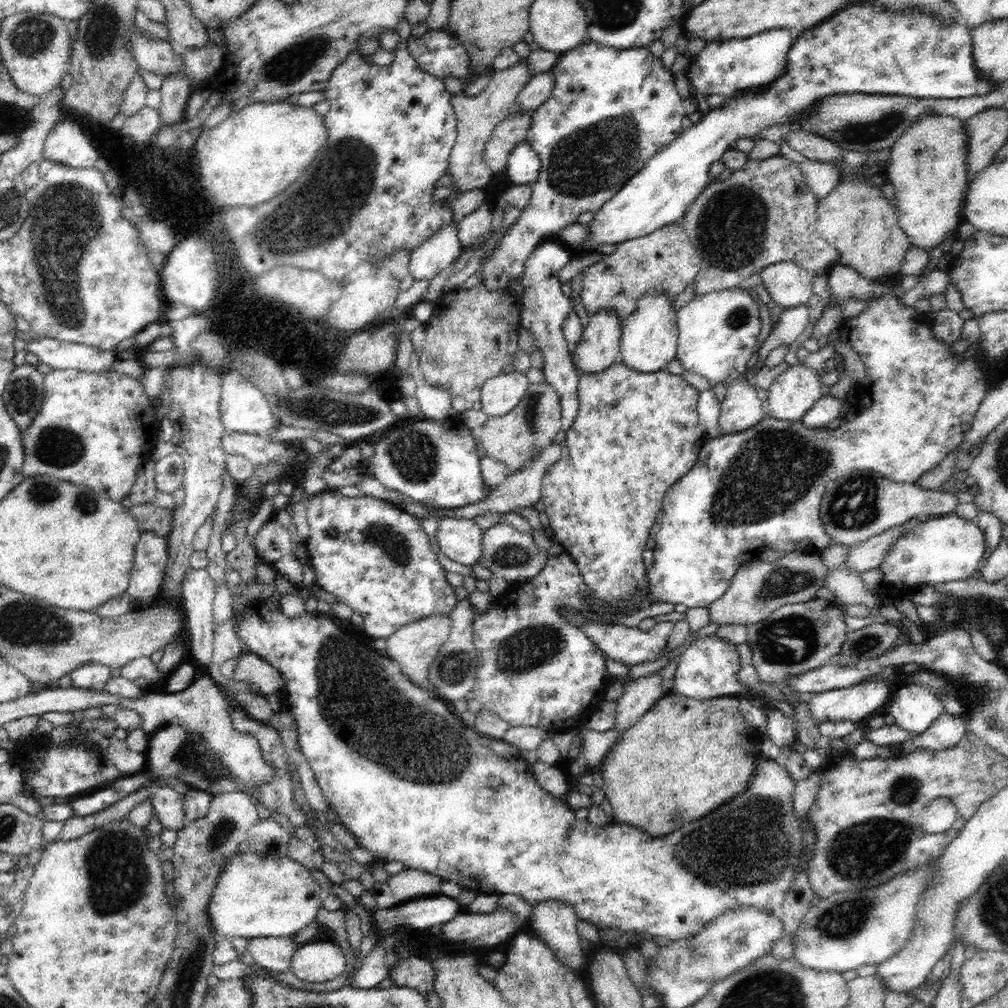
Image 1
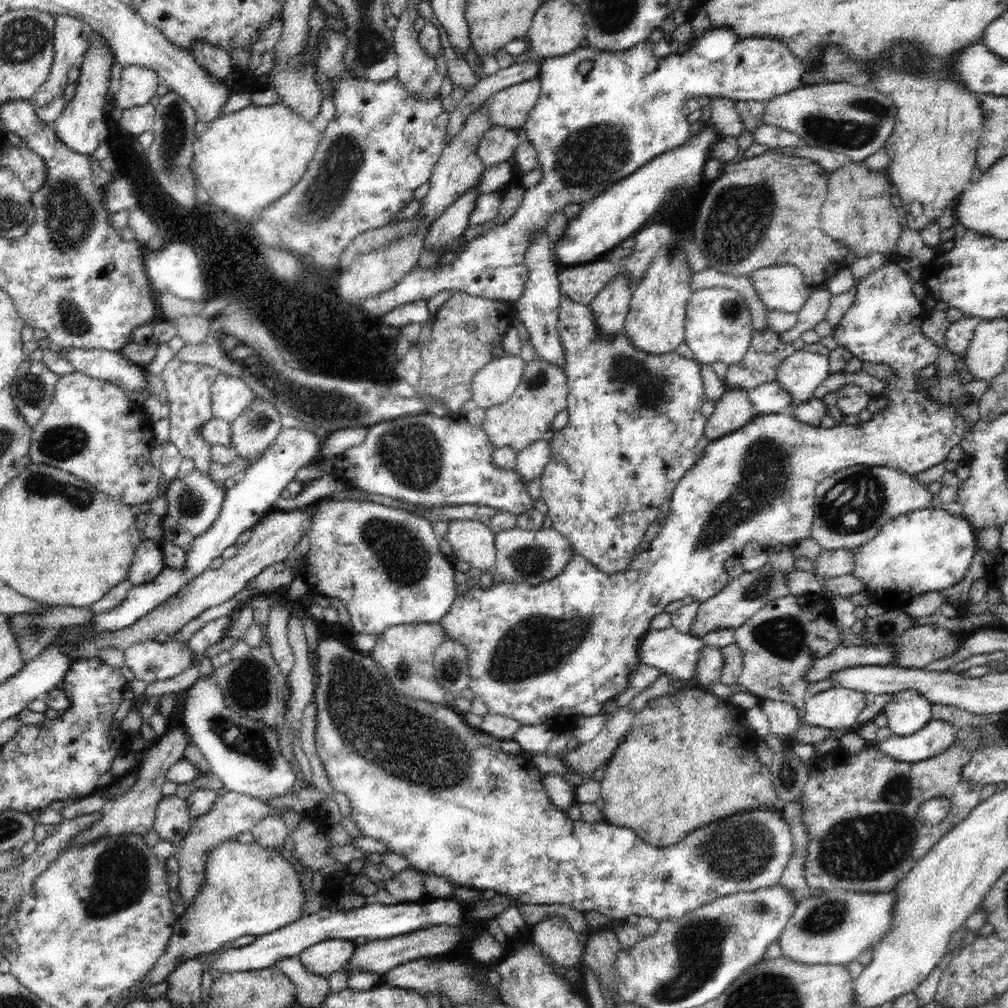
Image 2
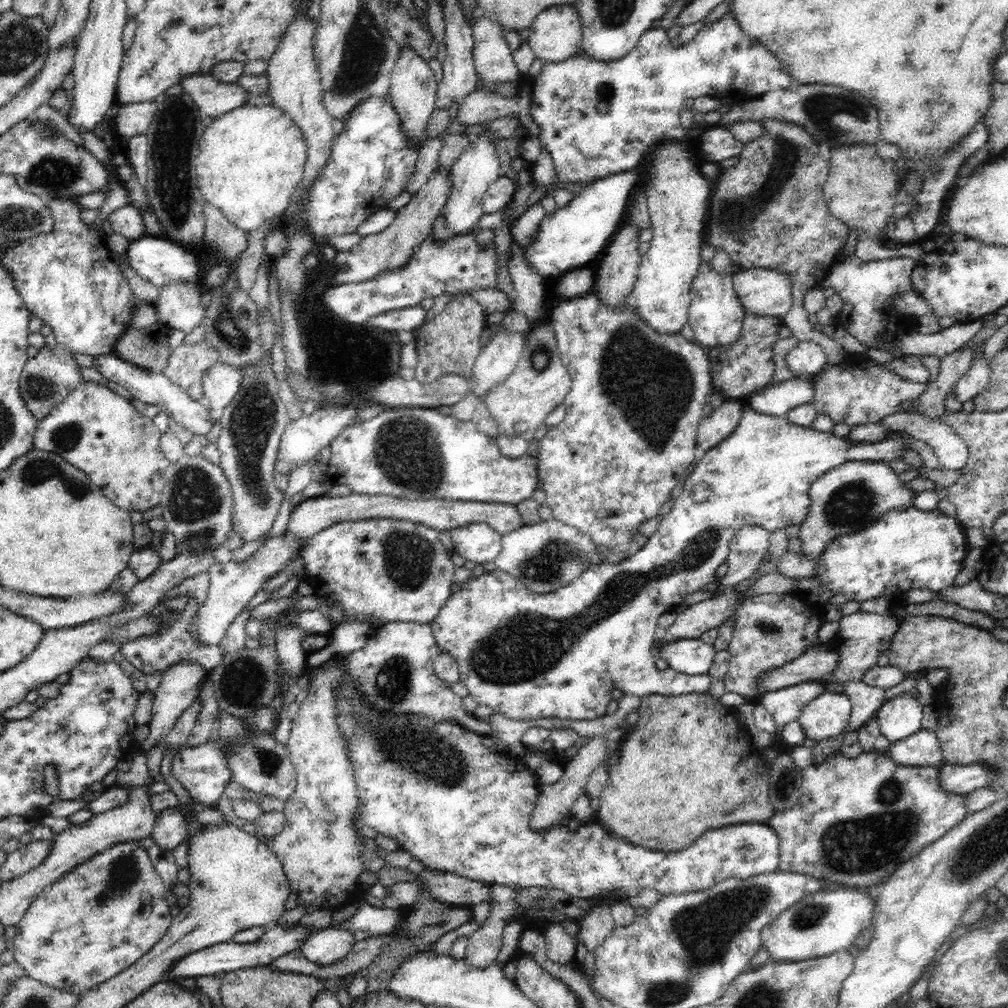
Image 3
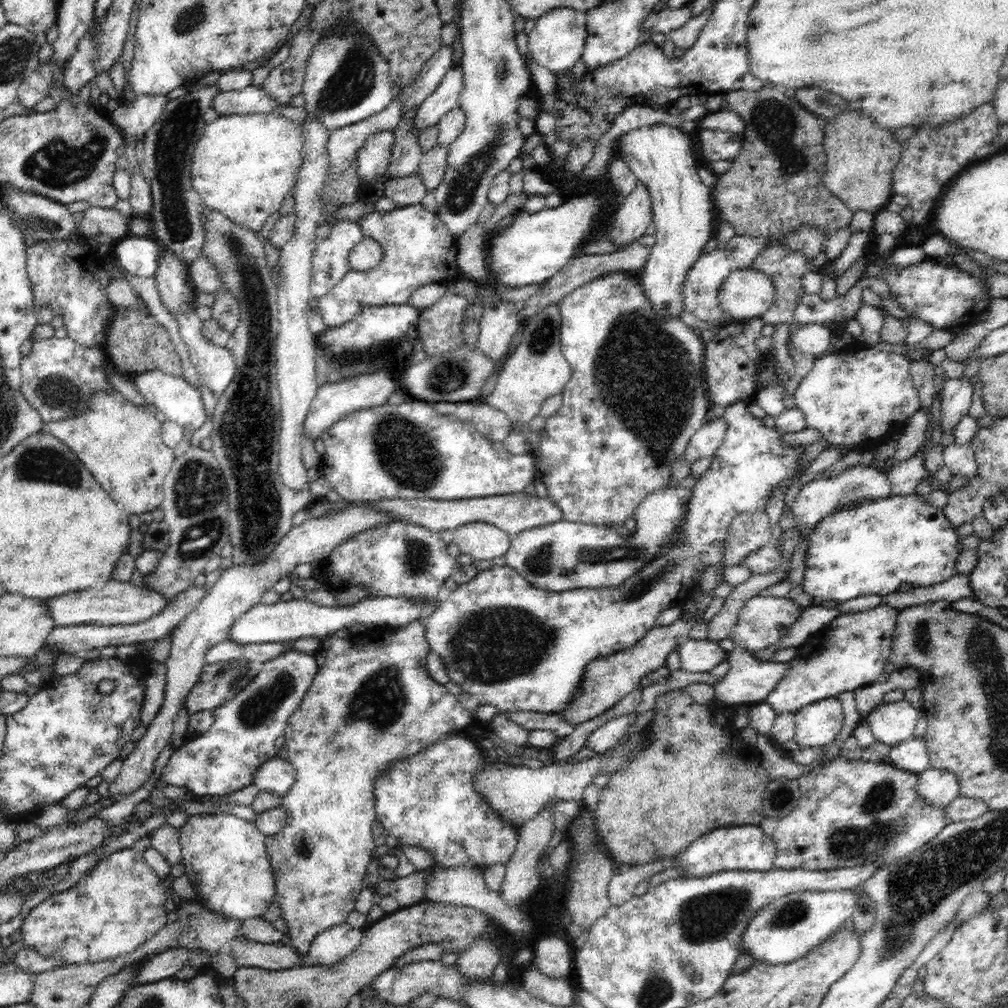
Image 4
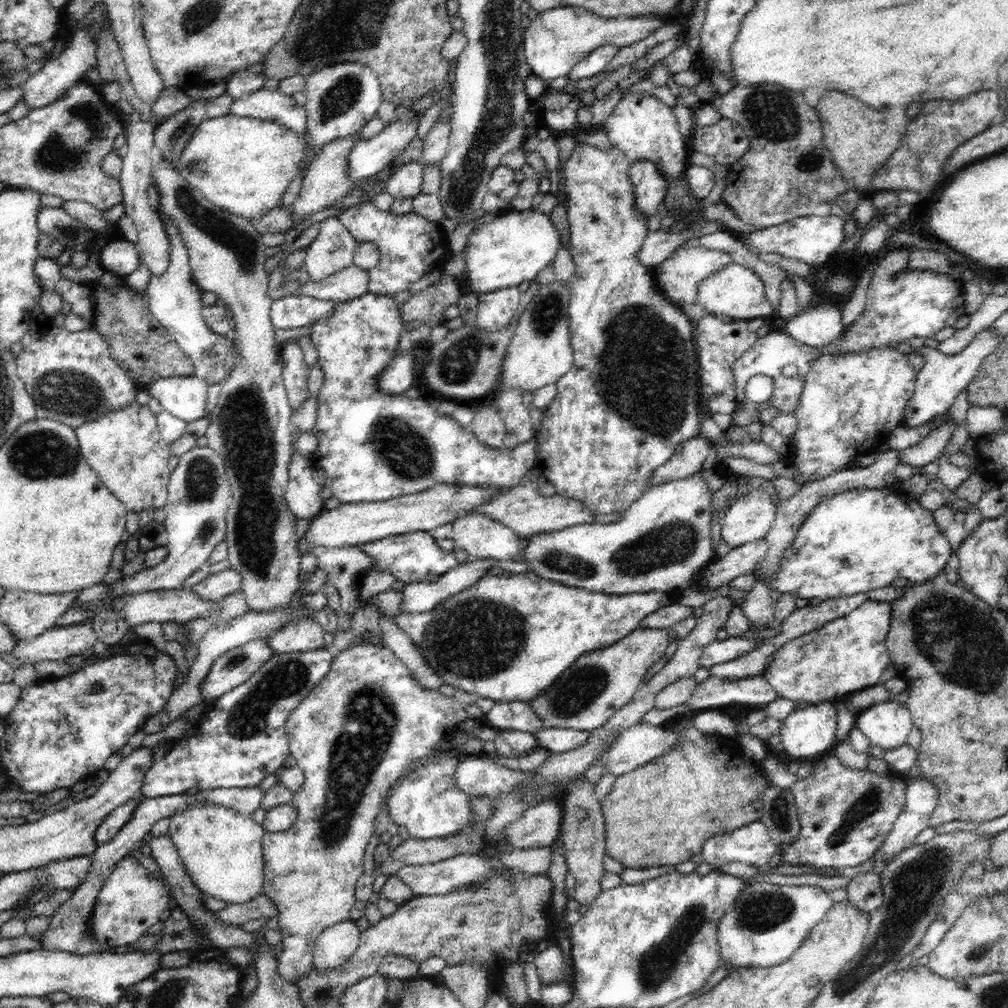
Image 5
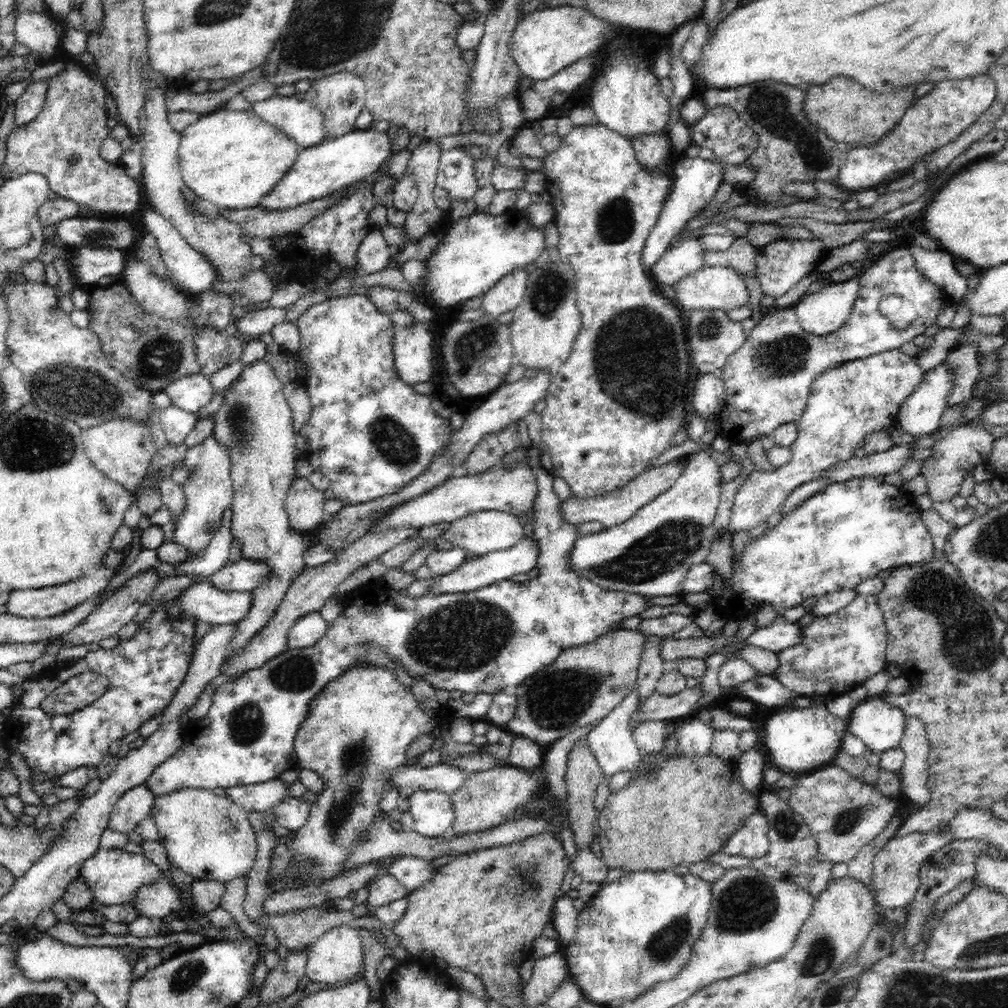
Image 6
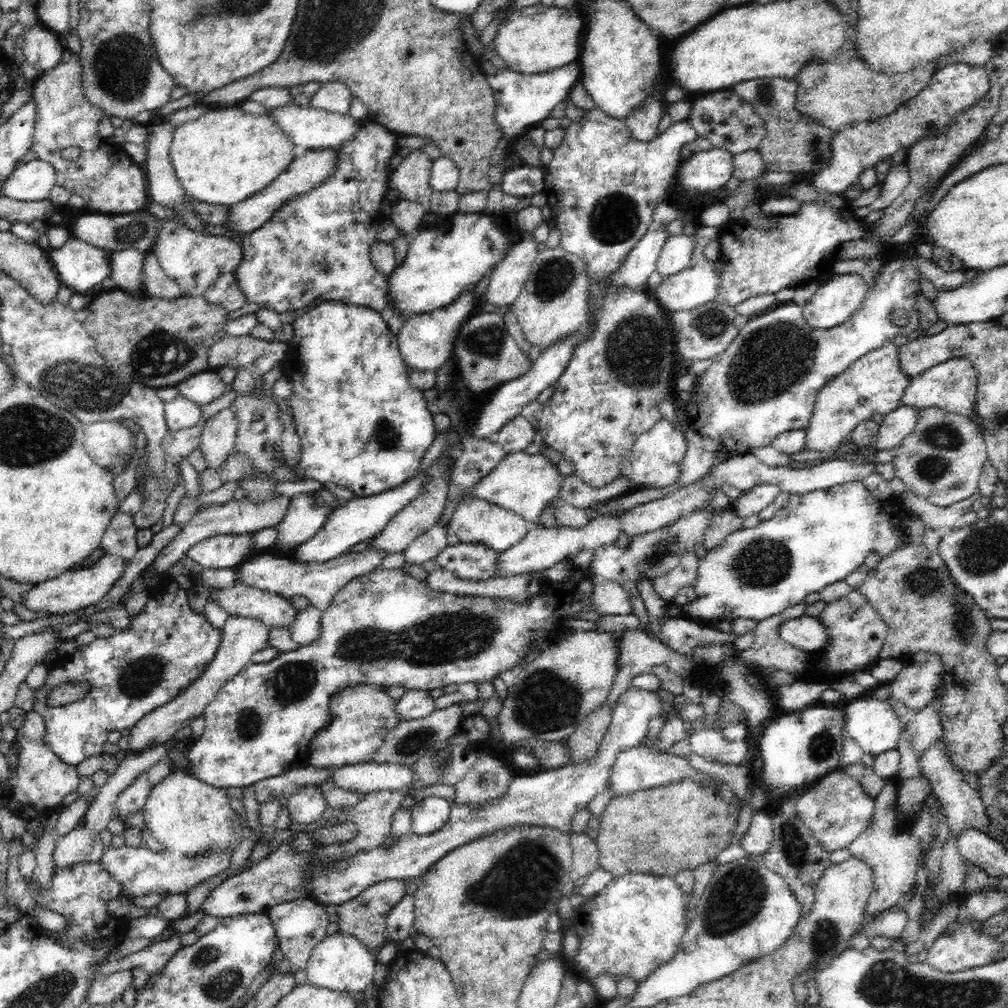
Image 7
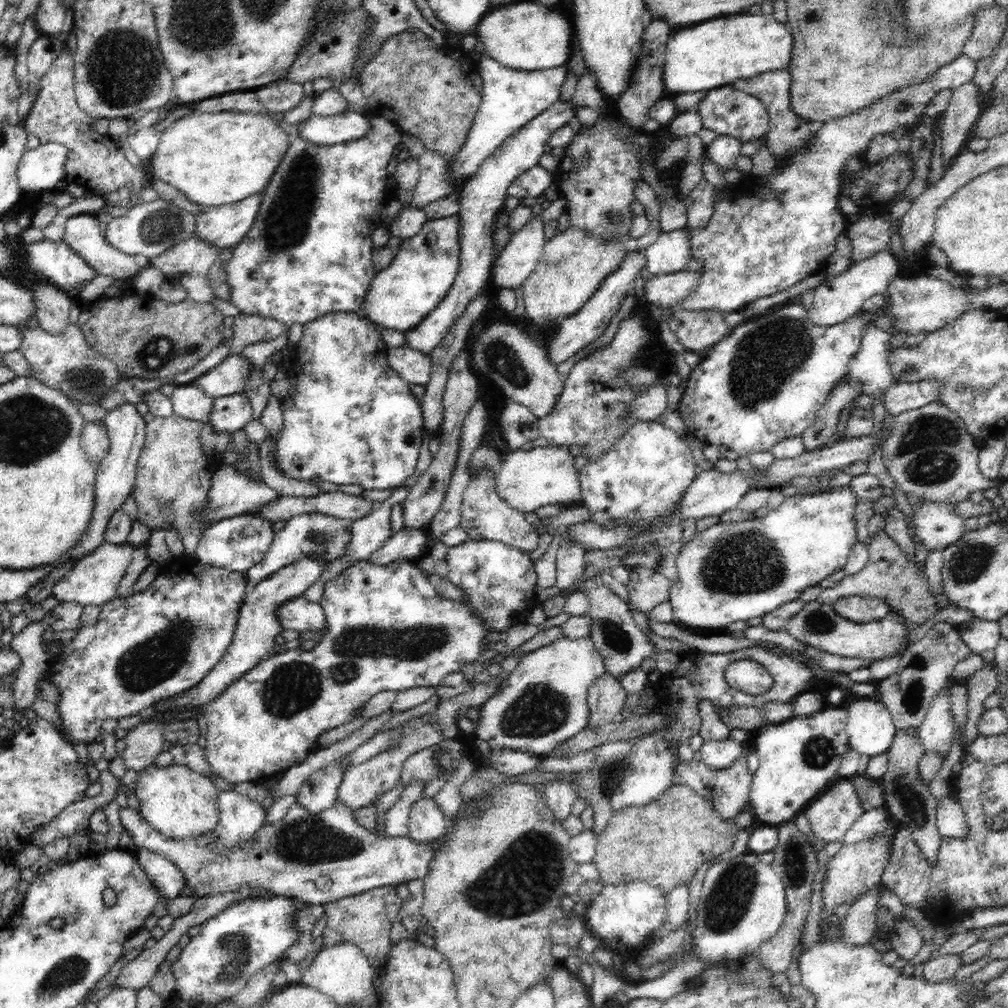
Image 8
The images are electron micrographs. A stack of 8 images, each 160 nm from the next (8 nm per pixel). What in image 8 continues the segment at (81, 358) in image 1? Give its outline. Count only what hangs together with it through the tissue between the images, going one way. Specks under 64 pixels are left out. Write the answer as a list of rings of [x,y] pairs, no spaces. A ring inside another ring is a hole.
[[[242,353],[227,355],[227,358],[208,370],[191,384],[199,386],[210,398],[220,398],[243,392],[252,374],[252,364]]]

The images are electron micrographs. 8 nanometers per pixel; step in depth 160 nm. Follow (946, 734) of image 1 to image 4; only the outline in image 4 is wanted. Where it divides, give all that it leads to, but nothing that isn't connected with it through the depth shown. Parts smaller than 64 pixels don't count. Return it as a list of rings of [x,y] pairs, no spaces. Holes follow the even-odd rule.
[[[913,736],[899,745],[893,746],[886,761],[899,769],[914,774],[920,774],[930,768],[930,757],[928,757],[924,739]]]

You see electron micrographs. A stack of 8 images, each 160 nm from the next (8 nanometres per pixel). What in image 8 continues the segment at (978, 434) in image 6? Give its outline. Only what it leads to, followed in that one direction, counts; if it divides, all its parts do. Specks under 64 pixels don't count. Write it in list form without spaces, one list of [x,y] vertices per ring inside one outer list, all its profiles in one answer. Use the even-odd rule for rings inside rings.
[[[934,401],[920,408],[896,415],[893,430],[881,447],[884,466],[889,470],[897,485],[906,493],[914,494],[928,502],[964,502],[976,490],[999,489],[1002,477],[988,480],[979,469],[981,445],[968,433],[964,419],[948,407]]]

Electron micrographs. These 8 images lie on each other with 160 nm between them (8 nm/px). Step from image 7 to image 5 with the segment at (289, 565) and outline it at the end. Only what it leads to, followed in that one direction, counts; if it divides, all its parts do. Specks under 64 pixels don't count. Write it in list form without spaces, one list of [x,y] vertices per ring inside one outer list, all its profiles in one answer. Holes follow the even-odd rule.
[[[228,568],[217,574],[206,576],[202,582],[190,586],[189,589],[193,590],[202,600],[217,601],[219,598],[241,589],[243,584],[242,574]]]

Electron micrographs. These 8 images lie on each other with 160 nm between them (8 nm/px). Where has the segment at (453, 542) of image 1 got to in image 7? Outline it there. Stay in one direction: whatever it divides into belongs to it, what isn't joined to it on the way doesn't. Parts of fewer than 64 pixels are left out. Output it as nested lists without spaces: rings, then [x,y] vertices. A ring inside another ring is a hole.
[[[474,496],[474,498],[460,499],[454,508],[448,527],[448,532],[454,533],[459,538],[459,542],[484,544],[499,553],[520,542],[531,525],[512,511]]]

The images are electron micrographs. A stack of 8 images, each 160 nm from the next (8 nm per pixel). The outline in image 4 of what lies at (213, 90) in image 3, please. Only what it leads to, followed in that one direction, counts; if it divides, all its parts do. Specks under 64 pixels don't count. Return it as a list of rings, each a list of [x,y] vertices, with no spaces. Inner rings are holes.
[[[253,85],[244,90],[220,90],[211,103],[219,116],[271,113],[278,111],[279,106],[274,99],[268,97],[264,88]]]

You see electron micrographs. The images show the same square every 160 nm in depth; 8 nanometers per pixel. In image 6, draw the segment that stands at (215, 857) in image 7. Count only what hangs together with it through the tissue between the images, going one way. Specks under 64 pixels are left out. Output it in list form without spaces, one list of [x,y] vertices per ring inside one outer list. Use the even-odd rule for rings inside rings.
[[[100,848],[94,856],[81,864],[79,876],[83,878],[83,882],[92,891],[93,898],[104,906],[131,902],[138,887],[150,884],[156,879],[165,878],[158,866],[146,858],[144,854],[129,854],[123,852],[122,849],[104,850],[104,848]]]

